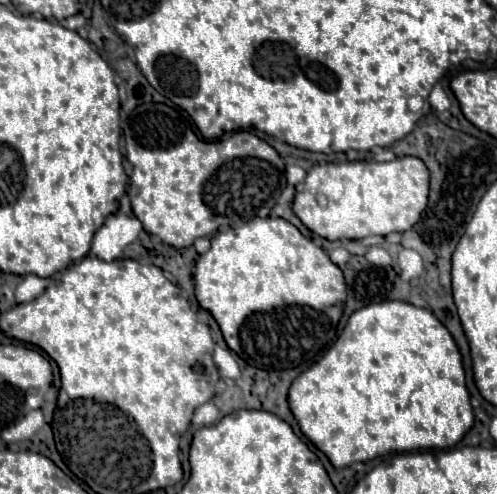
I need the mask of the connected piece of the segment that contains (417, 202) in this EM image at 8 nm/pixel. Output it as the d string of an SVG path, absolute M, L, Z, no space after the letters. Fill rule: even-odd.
M341 153L322 155L324 159L314 164L306 174L304 184L300 184L296 190L292 210L310 232L326 240L342 240L342 238L362 240L366 236L386 236L390 232L406 232L418 222L420 212L426 208L428 202L428 168L420 158L396 157L392 162L349 161L346 158L344 161L339 161L339 154ZM316 192L328 196L328 208L320 208L314 202Z

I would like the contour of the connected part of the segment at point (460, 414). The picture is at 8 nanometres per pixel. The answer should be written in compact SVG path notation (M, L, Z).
M380 302L380 304L372 304L366 308L356 310L354 314L350 314L342 334L338 336L338 340L330 346L330 350L322 356L322 360L318 360L316 364L312 364L312 368L304 370L290 386L288 392L288 404L290 410L302 430L302 434L320 450L328 456L330 464L334 468L344 468L352 462L366 462L370 458L376 456L386 456L390 452L414 452L414 450L442 450L448 446L454 446L472 426L474 422L474 414L472 414L472 406L470 406L470 396L464 384L464 368L462 368L462 358L460 352L454 344L454 338L450 336L450 332L438 322L438 318L426 310L426 308L416 308L408 302Z

